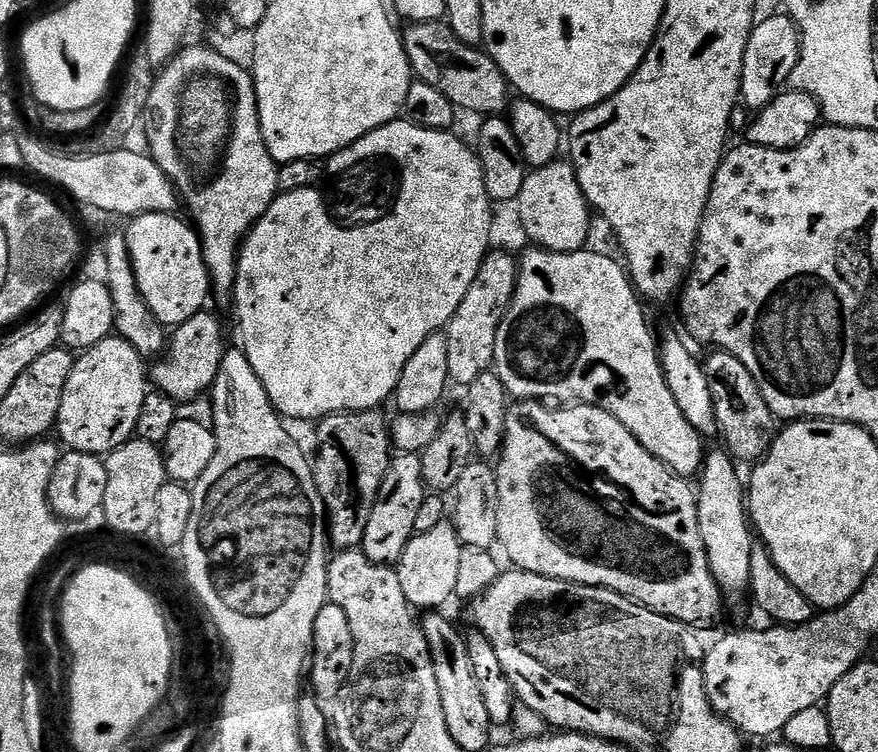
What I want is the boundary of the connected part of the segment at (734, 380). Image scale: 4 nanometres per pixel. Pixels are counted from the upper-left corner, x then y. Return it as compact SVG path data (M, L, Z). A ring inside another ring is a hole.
M712 350L709 353L708 357L703 357L702 363L706 374L706 382L710 382L710 398L714 398L714 414L716 415L718 434L728 443L726 445L727 451L737 461L743 462L745 460L748 466L755 465L763 460L772 443L776 441L778 431L776 413L770 410L754 374L750 374L750 370L746 370L746 366L742 366L742 362L738 362L738 358L734 358L734 354L719 350Z

